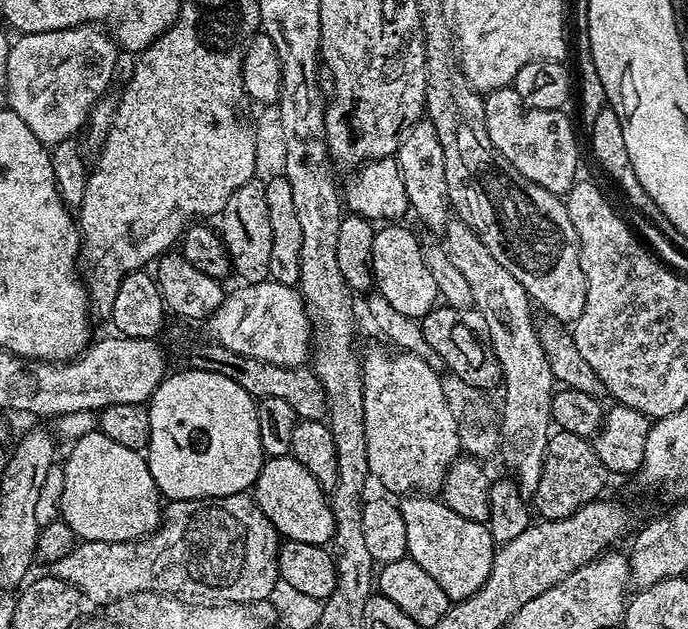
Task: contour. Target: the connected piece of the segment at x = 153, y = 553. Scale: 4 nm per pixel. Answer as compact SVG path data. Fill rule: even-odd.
M239 492L233 496L223 496L222 498L206 498L205 500L173 500L163 509L160 527L150 536L138 540L127 540L126 542L98 542L97 540L86 540L77 543L70 554L50 566L51 575L62 581L70 582L80 591L85 601L96 604L115 605L117 601L125 600L129 596L139 592L160 592L171 593L173 596L191 598L196 602L219 602L221 605L230 603L253 604L260 599L269 599L273 595L276 584L280 580L280 567L278 566L278 554L282 537L277 532L275 526L262 514L262 510L257 506L255 499L251 495Z

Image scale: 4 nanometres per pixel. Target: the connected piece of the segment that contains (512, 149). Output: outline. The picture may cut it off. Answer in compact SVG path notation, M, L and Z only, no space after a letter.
M515 87L499 88L484 96L486 130L490 142L530 182L563 197L578 179L580 148L576 145L576 132L568 121L567 111L538 110L526 106L518 98Z

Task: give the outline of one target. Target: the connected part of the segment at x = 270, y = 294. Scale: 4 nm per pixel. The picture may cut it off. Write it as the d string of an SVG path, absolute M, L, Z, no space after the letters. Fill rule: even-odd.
M271 278L257 284L244 284L237 292L229 291L225 295L222 306L208 317L206 327L215 343L234 350L234 354L287 368L309 363L313 329L299 287Z

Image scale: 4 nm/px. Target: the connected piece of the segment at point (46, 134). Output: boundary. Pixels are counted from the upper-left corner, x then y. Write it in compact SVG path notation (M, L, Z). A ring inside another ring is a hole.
M81 24L79 28L63 28L62 30L54 30L53 32L26 32L17 35L12 40L12 49L10 50L10 58L6 66L6 91L8 91L7 107L11 111L18 114L18 118L22 118L22 122L26 122L26 126L30 126L30 130L34 130L34 134L45 146L55 146L61 144L63 140L73 139L77 134L76 131L83 129L88 123L88 115L92 113L92 107L96 105L97 100L105 95L104 92L108 88L108 83L112 80L112 75L116 72L116 52L118 53L118 45L111 35L103 27L93 26L91 24Z

